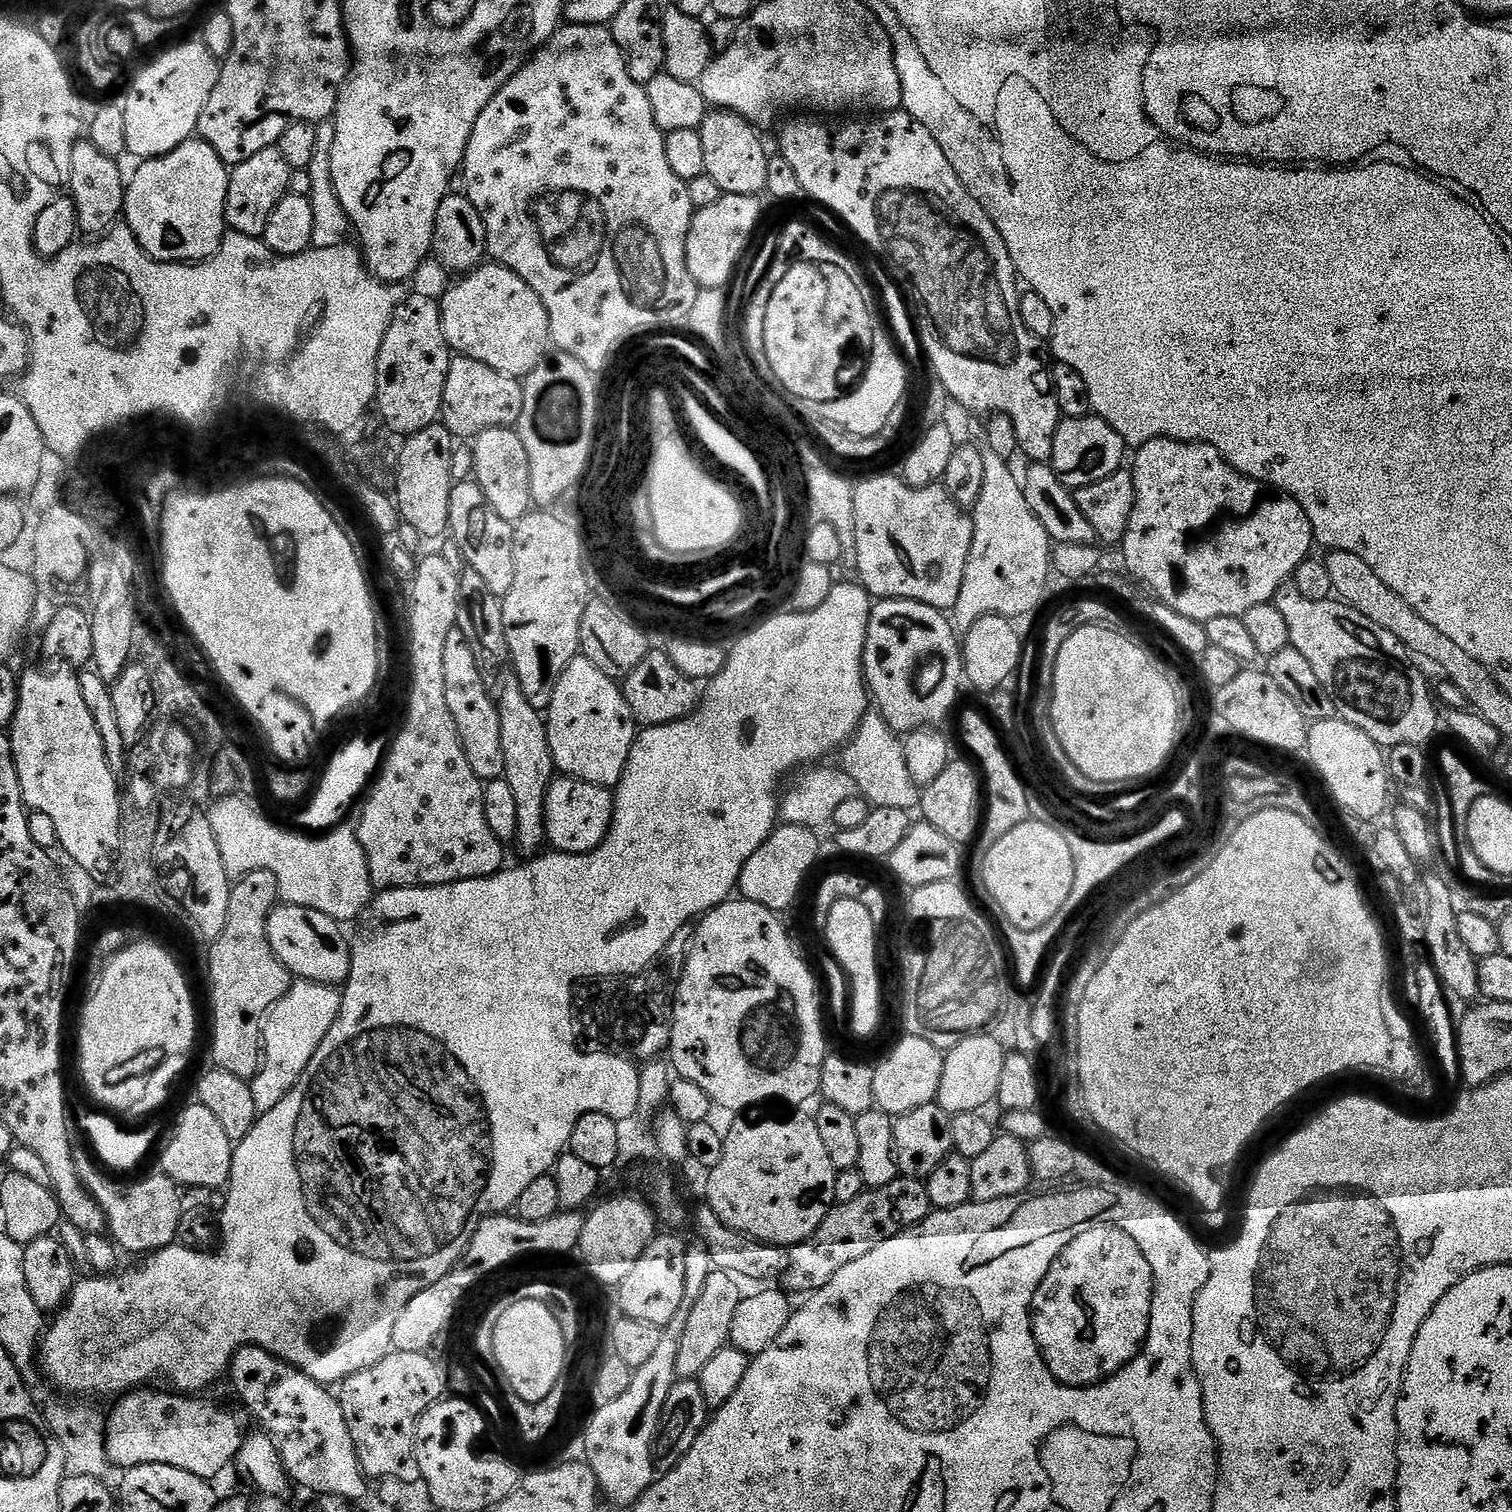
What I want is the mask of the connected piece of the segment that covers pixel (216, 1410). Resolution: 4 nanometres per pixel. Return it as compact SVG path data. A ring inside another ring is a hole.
M133 1390L117 1399L115 1401L116 1409L113 1410L112 1416L107 1417L106 1423L108 1425L108 1458L113 1465L116 1464L120 1470L127 1470L134 1466L142 1466L143 1464L165 1464L166 1466L178 1466L178 1470L187 1470L190 1474L198 1474L198 1478L207 1480L209 1482L215 1481L215 1476L220 1476L228 1467L232 1468L234 1461L237 1459L240 1447L243 1446L246 1437L244 1431L244 1424L232 1412L227 1412L224 1408L219 1408L216 1404L211 1404L208 1400L200 1400L204 1398L197 1398L192 1394L173 1394L168 1392L148 1392L152 1390Z

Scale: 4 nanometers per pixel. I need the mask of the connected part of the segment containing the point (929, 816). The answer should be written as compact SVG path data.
M953 759L942 774L934 779L934 782L922 788L918 801L918 812L924 815L921 816L923 823L934 827L939 834L944 834L946 838L950 838L950 841L959 846L965 846L968 843L971 845L982 828L982 776L977 765L971 759L968 760Z

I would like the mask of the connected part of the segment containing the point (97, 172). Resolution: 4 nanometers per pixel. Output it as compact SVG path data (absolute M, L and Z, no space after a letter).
M91 142L72 145L70 172L66 181L70 195L76 204L76 226L88 238L100 238L121 219L124 211L125 177L120 177L120 168L115 159L102 155Z

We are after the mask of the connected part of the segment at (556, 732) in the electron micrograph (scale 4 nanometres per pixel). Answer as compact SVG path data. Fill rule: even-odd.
M582 654L566 666L546 713L550 754L565 777L612 790L619 784L638 735L624 689Z

